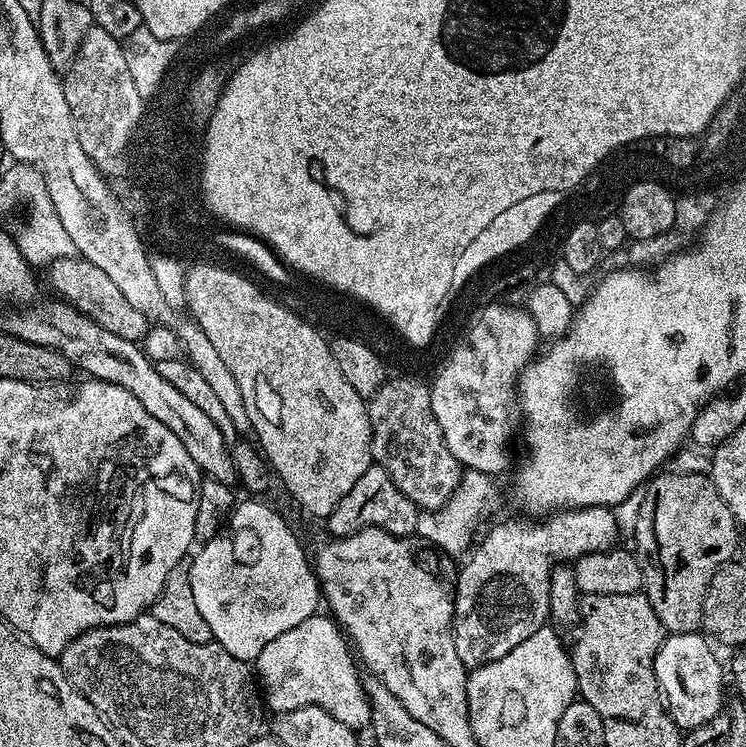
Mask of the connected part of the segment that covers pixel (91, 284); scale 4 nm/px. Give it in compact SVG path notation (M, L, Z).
M77 254L67 256L62 260L55 260L47 269L46 275L52 283L52 288L57 292L63 303L76 308L84 316L89 316L94 323L110 330L110 334L118 334L127 340L137 342L143 341L144 335L148 333L149 321L126 302L122 296L122 290L110 282L110 278L98 266L94 266L89 260Z

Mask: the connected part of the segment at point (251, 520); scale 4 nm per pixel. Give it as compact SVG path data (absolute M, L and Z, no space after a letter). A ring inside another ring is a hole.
M252 499L256 500L237 503L220 533L199 545L200 553L191 557L188 570L194 603L210 625L213 641L245 662L255 662L258 654L262 654L278 634L286 634L286 630L294 630L298 622L306 622L306 618L317 615L319 608L316 607L322 604L320 582L299 538L270 505L260 501L263 499Z

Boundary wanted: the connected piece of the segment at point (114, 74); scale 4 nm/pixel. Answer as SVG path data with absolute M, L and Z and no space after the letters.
M94 26L82 38L74 62L66 69L64 93L66 103L70 106L70 118L74 118L74 130L78 130L78 142L82 142L82 150L86 150L93 162L114 159L131 142L132 131L144 112L146 100L141 96L129 70L125 68L124 57L120 56L120 50L116 48L116 39L106 34L106 30Z

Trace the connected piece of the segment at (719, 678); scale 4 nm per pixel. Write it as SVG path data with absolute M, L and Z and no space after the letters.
M678 632L665 639L664 645L656 655L654 662L656 681L668 713L682 730L691 730L710 722L710 718L721 715L725 707L726 668L725 665L724 668L720 665L720 660L711 646L713 647L700 632Z

